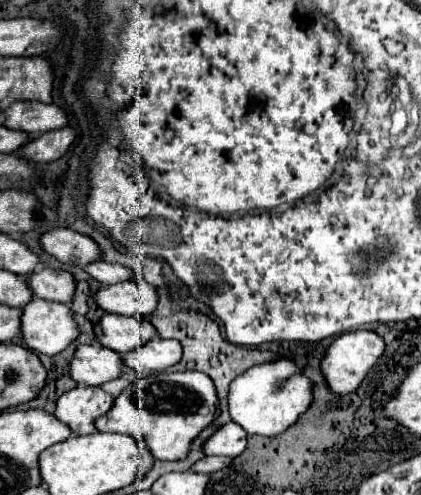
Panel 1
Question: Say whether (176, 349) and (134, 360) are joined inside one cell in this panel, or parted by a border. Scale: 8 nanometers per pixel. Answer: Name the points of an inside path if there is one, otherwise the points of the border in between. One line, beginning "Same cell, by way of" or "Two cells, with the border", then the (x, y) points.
Same cell, by way of (149, 359)

